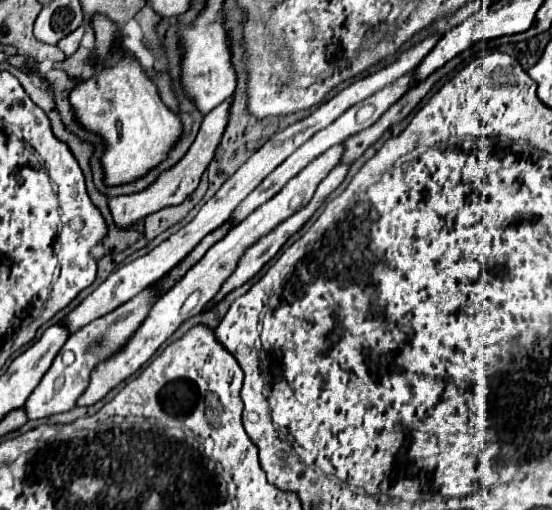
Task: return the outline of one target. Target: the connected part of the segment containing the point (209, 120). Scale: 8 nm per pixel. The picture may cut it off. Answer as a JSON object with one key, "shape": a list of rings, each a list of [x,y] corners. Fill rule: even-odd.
{"shape":[[[227,98],[223,104],[219,104],[217,108],[213,108],[213,110],[203,118],[201,128],[199,128],[199,132],[197,132],[197,138],[195,138],[195,142],[191,144],[191,148],[187,150],[187,154],[185,154],[175,166],[171,166],[169,170],[161,172],[159,178],[157,178],[151,186],[147,186],[147,188],[141,190],[141,192],[135,192],[135,194],[115,196],[115,198],[109,200],[109,208],[111,208],[111,212],[113,212],[113,220],[115,220],[117,226],[121,226],[121,228],[133,226],[139,218],[145,218],[147,214],[157,212],[157,210],[161,210],[161,208],[165,208],[165,206],[181,204],[189,194],[195,192],[195,188],[197,188],[197,184],[199,184],[199,180],[201,180],[201,174],[203,174],[203,170],[209,166],[209,162],[211,162],[211,158],[213,158],[213,152],[215,152],[215,148],[217,148],[217,144],[219,144],[219,140],[221,140],[221,134],[223,134],[223,130],[225,130],[229,102],[231,102],[231,98]]]}

